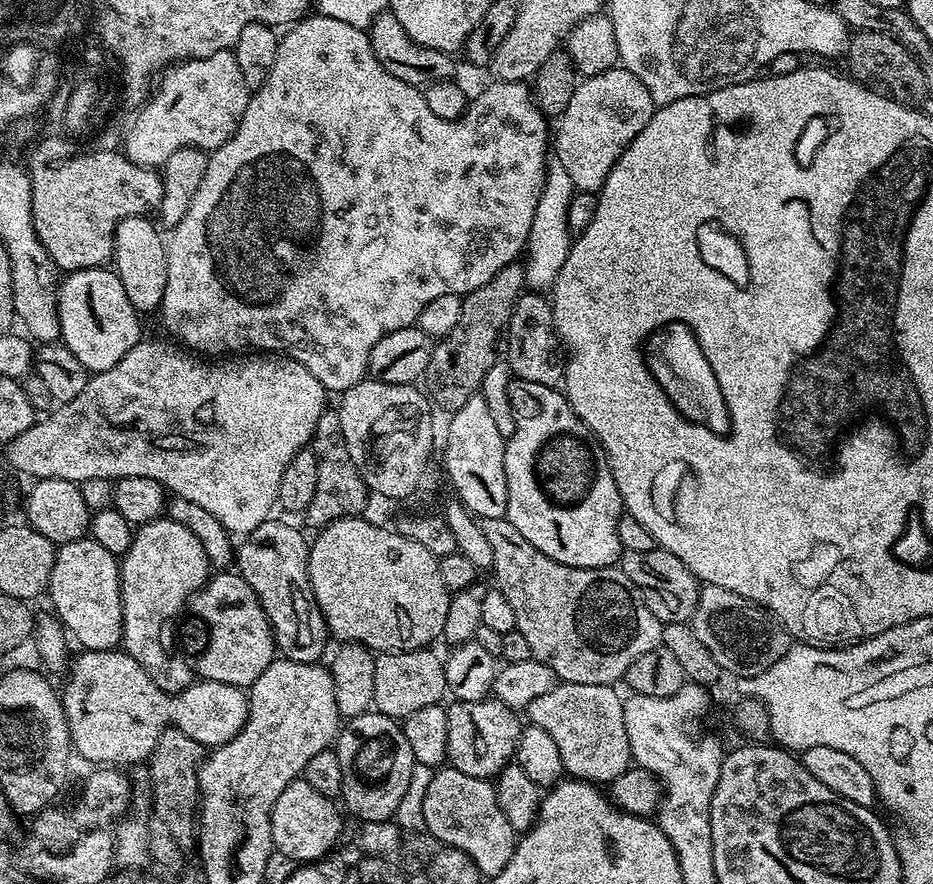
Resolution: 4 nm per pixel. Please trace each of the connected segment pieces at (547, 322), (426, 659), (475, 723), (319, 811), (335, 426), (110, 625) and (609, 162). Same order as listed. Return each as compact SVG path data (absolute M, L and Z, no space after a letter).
M536 290L525 291L510 314L506 333L506 359L513 377L535 384L559 385L562 368L561 365L556 365L556 344L558 345L558 337L549 297Z
M432 650L381 652L376 656L372 702L375 711L386 714L397 722L403 721L405 716L414 714L414 710L441 703L447 691L444 660L436 657Z
M489 698L478 702L452 700L447 705L447 710L446 750L448 751L447 763L451 767L462 770L462 774L470 774L474 778L492 780L500 775L500 772L506 765L513 763L522 727L522 721L516 717L519 716L517 709L506 706L501 700Z
M302 778L294 779L282 794L278 794L278 802L274 802L272 811L272 842L277 853L289 856L294 862L313 862L327 857L328 852L336 844L336 839L340 836L340 812L341 809L335 808L333 801L329 797L318 794Z
M339 411L322 412L317 425L314 426L310 447L318 458L318 486L314 489L310 506L302 513L302 520L305 520L312 530L319 530L335 520L361 515L365 511L363 508L368 504L370 489L365 484L358 466L354 466L350 450L346 450L346 437L342 434L342 418Z
M85 538L59 545L54 560L54 570L46 593L52 599L52 608L56 620L66 629L67 635L77 640L81 649L89 652L110 652L121 647L124 639L122 622L122 594L120 593L120 560L106 546L97 540Z
M622 66L589 76L577 83L570 106L558 117L554 128L554 156L566 166L570 182L581 192L599 193L614 162L630 142L650 122L654 105L650 90Z

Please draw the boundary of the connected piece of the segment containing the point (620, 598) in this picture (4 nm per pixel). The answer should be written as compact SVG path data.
M481 516L478 526L484 537L490 541L490 550L494 550L490 572L491 575L496 575L495 587L506 594L506 599L514 609L516 631L522 634L522 638L526 638L532 651L532 659L550 666L557 681L586 686L615 685L623 681L634 658L642 658L642 654L661 647L664 625L652 613L650 606L646 606L642 594L634 586L634 582L626 578L620 567L575 568L562 562L554 562L554 558L542 554L542 550L530 546L530 542L526 542L526 538L518 534L518 530L507 518Z

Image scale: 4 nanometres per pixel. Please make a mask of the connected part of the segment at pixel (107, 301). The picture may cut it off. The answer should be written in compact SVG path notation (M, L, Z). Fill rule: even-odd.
M107 267L67 273L59 281L57 312L62 344L92 374L110 370L142 340L141 317L136 308L130 306L130 298L126 298L126 290L122 290L115 271Z

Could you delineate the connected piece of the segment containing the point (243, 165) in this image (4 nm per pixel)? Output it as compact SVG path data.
M308 14L299 22L291 25L285 32L288 33L285 36L283 33L279 37L278 54L274 58L274 66L270 70L266 82L261 88L257 88L251 93L246 106L246 114L242 114L242 122L236 133L221 148L215 149L209 155L206 175L202 177L202 186L198 186L198 194L194 194L194 202L190 202L190 210L186 210L186 218L182 218L182 222L178 222L178 226L171 229L170 235L167 237L168 265L166 266L166 294L164 295L162 313L164 312L164 324L168 327L169 334L167 335L175 338L184 348L193 353L216 358L221 354L236 354L241 350L248 349L263 350L265 353L281 352L297 360L306 370L310 370L311 374L314 374L318 382L329 393L343 394L368 376L371 351L374 350L374 346L378 346L378 342L382 342L382 338L386 338L386 334L394 334L394 330L413 327L419 321L422 310L426 310L426 305L434 302L434 298L442 298L442 294L454 294L463 298L468 293L478 290L478 286L486 286L486 282L490 282L490 278L494 278L494 274L498 274L498 270L502 270L502 266L517 263L521 259L528 243L530 222L534 222L534 210L538 210L538 198L542 194L544 173L550 159L550 120L532 99L532 90L527 83L506 82L505 80L496 80L489 88L482 89L477 96L473 95L468 109L456 120L443 120L438 118L438 114L430 111L430 106L426 106L426 98L419 87L402 82L402 78L394 78L394 74L390 74L390 70L386 70L382 66L382 62L378 62L378 58L374 58L374 50L370 46L368 33L365 29L350 26L350 22L338 22L338 18Z

